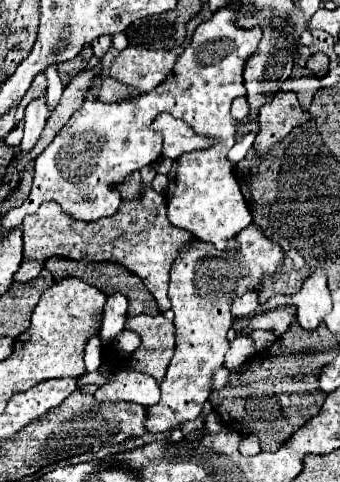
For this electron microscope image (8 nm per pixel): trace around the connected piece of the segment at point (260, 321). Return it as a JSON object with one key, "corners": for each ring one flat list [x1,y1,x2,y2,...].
{"corners":[[279,306,275,310,269,310,265,314,259,314,255,316,251,322,249,322,249,330,267,330,267,332,275,332,277,336,283,336,291,322,295,320,295,308,293,306]]}

